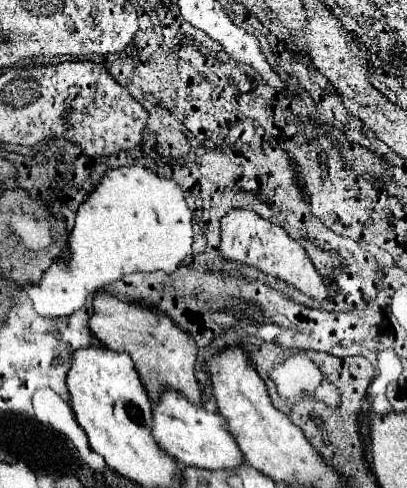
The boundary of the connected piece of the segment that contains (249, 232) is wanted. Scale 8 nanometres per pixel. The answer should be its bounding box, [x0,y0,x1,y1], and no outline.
[219,208,341,300]

